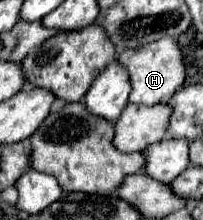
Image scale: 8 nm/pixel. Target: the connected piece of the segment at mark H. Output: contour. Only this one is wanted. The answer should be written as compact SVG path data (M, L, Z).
M162 38L144 46L138 46L136 50L128 50L118 56L118 60L128 68L130 80L132 80L132 94L130 102L154 106L158 102L168 102L184 84L186 68L182 62L182 50L176 38Z

